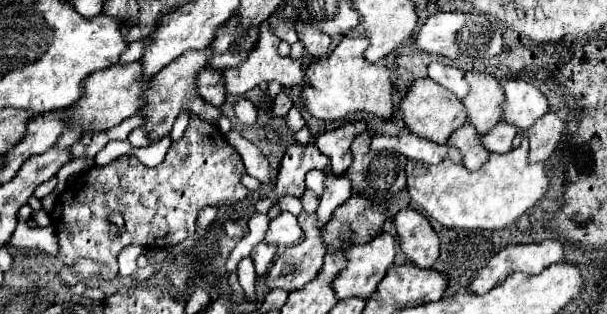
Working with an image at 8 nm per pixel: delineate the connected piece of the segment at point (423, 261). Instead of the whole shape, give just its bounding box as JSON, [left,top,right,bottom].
[395,209,439,267]

